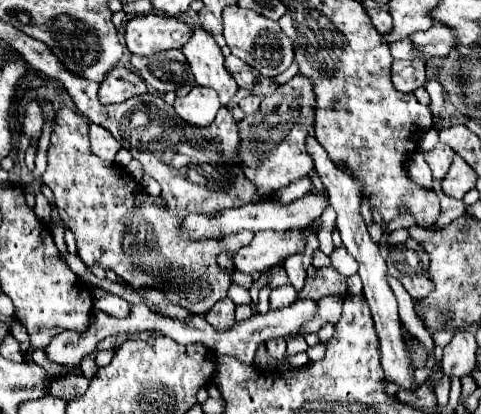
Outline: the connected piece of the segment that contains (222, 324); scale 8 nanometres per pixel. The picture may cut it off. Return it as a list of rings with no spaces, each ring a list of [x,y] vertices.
[[[220,299],[206,315],[206,321],[216,329],[216,331],[226,331],[230,329],[236,321],[234,321],[234,303],[232,299]]]

